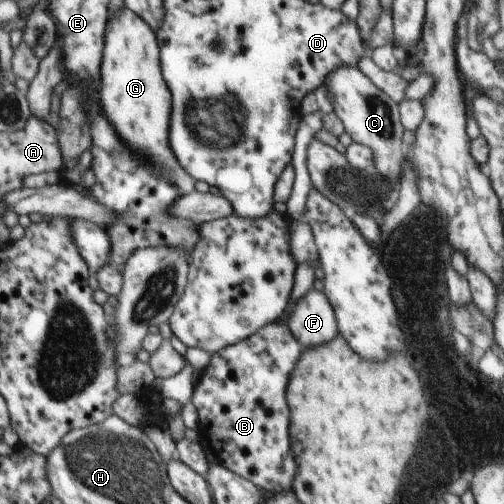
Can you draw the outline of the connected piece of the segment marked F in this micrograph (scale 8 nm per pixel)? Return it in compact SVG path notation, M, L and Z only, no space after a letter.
M320 286L299 300L287 327L303 349L326 344L339 334L333 306Z

